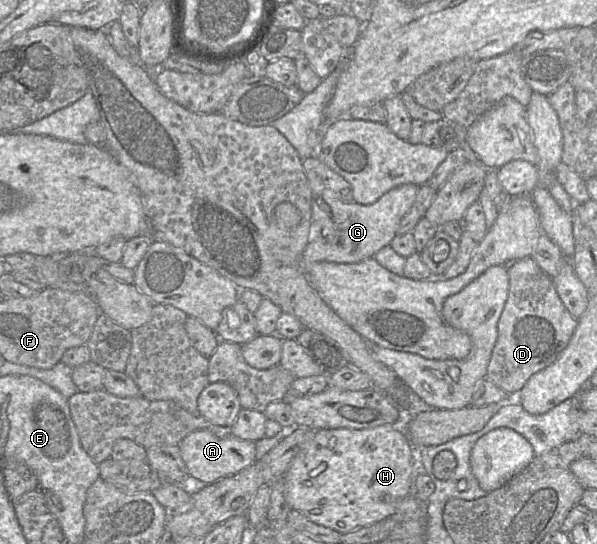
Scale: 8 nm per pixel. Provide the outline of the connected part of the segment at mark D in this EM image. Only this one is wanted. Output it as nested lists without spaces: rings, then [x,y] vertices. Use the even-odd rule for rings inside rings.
[[[531,256],[510,263],[507,270],[508,297],[497,324],[497,339],[485,378],[515,398],[527,380],[550,365],[567,346],[578,319],[562,303],[552,278]]]

